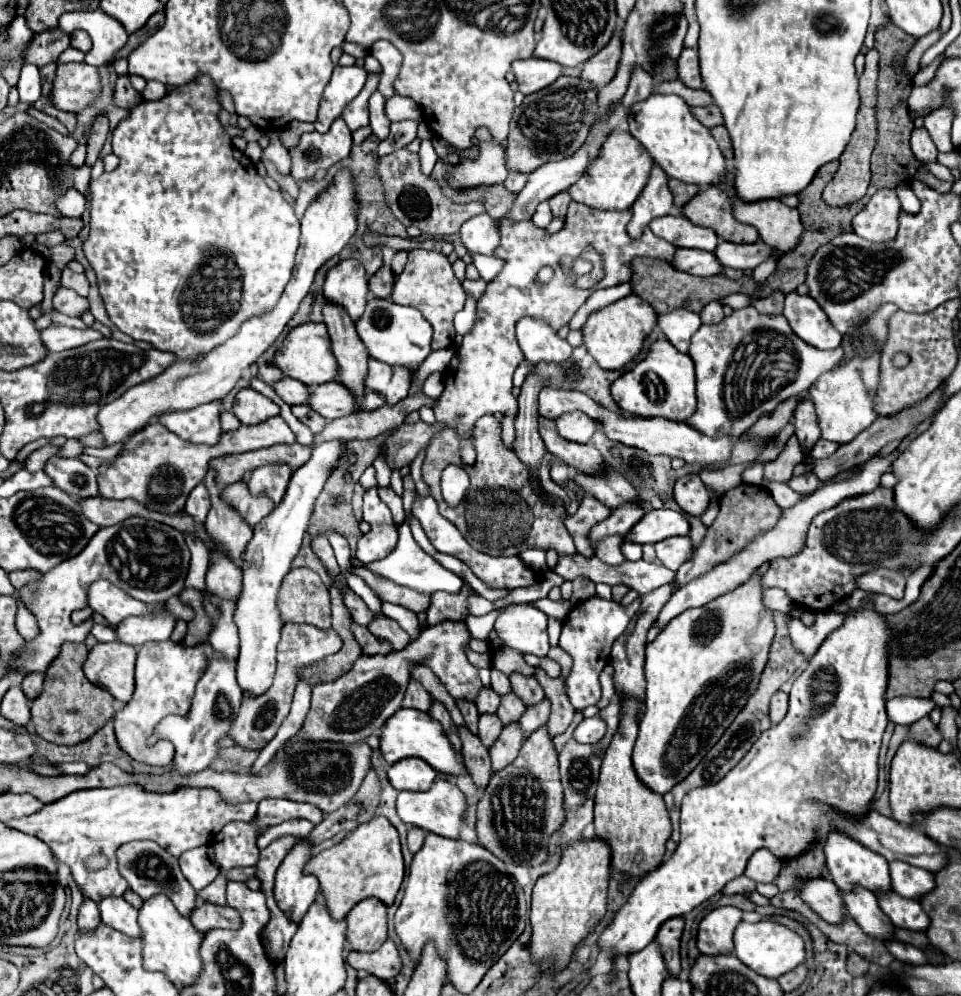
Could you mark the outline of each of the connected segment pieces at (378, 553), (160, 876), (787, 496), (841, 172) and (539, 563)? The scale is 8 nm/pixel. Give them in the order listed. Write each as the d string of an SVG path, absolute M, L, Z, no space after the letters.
M376 487L364 493L364 521L368 521L372 529L358 541L356 559L370 563L386 557L386 553L390 553L390 549L394 549L398 543L398 531L392 525L390 509L378 497Z
M130 841L120 845L116 849L116 859L118 859L118 871L122 877L128 881L130 889L138 893L142 899L148 899L156 893L168 895L168 899L174 903L174 907L182 913L188 915L196 907L196 891L194 887L186 881L186 877L180 873L178 859L166 853L158 843L154 841Z
M764 477L764 479L762 479L762 485L766 485L766 487L770 489L770 493L772 493L774 501L776 501L778 505L782 505L782 507L790 507L790 505L798 503L798 501L800 501L800 497L802 497L802 495L796 495L796 493L794 493L786 483L768 481L768 479Z
M870 49L866 53L866 69L860 77L858 93L860 93L860 109L856 117L856 129L850 137L850 143L846 145L844 153L840 155L840 167L834 175L834 179L826 185L822 199L830 207L846 207L850 203L860 201L866 195L868 183L870 183L870 153L876 145L876 121L874 121L874 107L876 107L876 77L878 77L878 51Z
M527 549L520 553L520 558L529 566L538 570L548 570L546 566L546 552L541 549Z

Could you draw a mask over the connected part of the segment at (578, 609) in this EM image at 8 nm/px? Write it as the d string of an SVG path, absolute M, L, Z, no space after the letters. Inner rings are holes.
M592 595L590 599L578 603L572 607L568 617L562 623L562 635L560 635L560 647L566 649L572 659L572 671L570 677L566 679L566 693L570 697L570 703L574 709L586 709L588 705L596 705L600 701L600 683L598 675L608 663L612 643L626 631L628 623L634 619L634 615L640 609L640 599L636 599L632 605L626 609L614 601L608 601L600 595Z

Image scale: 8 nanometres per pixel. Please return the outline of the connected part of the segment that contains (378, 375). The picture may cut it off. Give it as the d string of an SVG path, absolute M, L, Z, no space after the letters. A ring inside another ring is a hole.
M368 359L366 387L382 393L388 403L396 403L408 395L410 389L410 371L402 367L386 365L384 361Z

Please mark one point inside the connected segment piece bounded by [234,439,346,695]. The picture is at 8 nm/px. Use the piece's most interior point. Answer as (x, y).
(268, 557)

